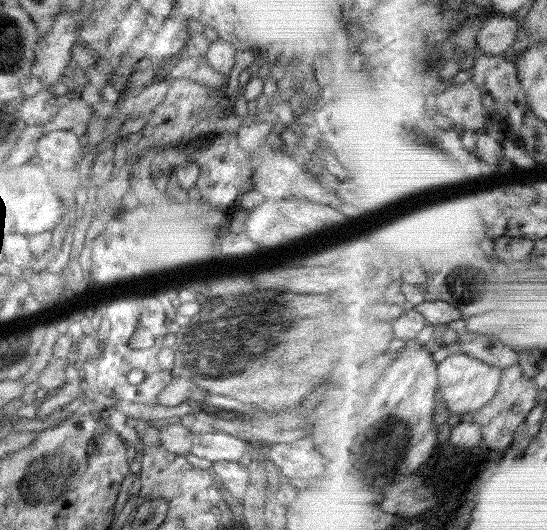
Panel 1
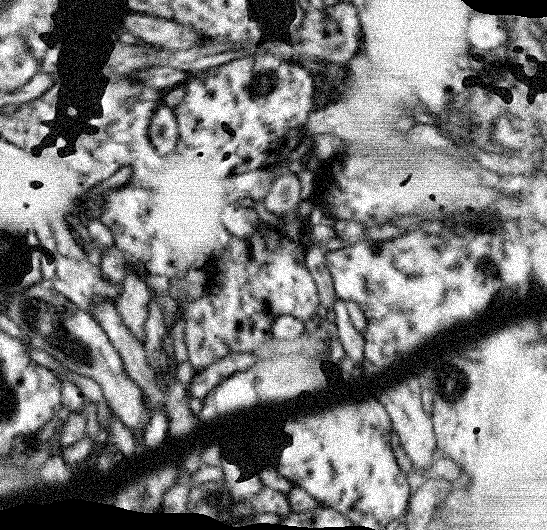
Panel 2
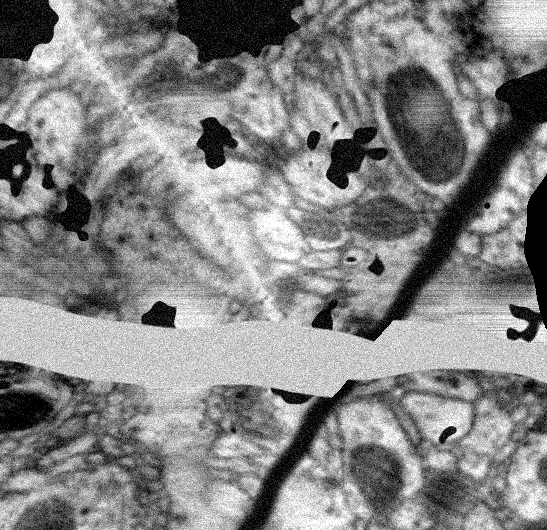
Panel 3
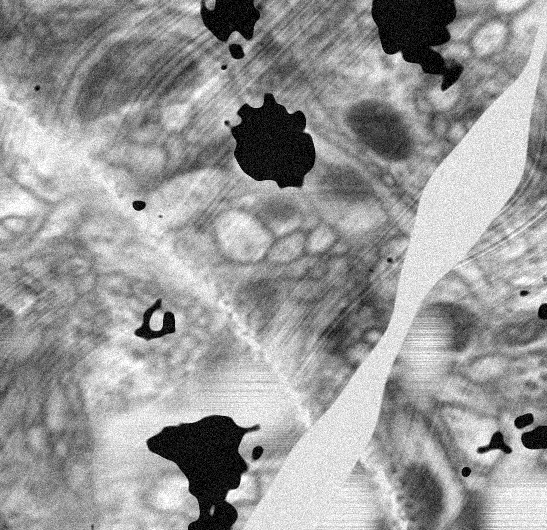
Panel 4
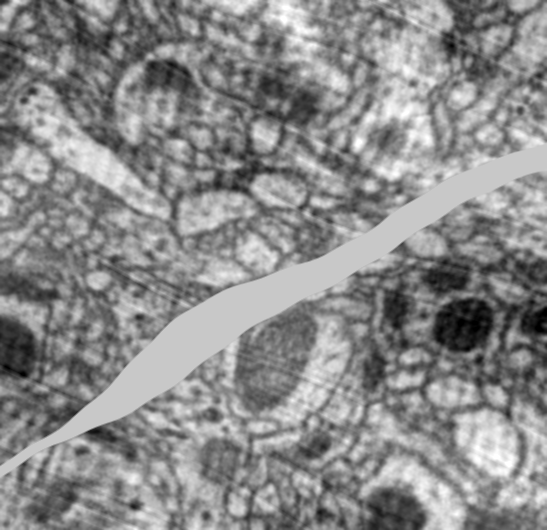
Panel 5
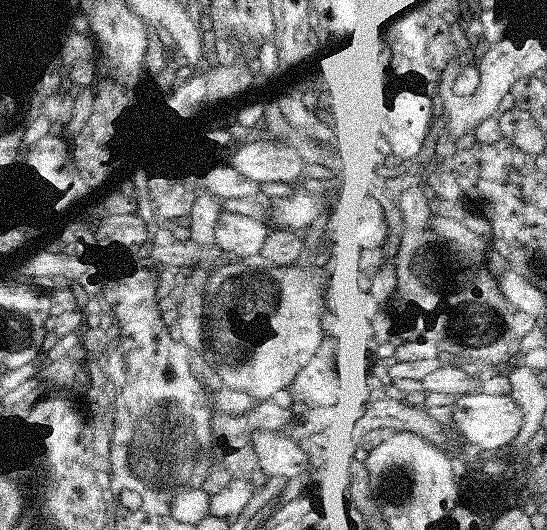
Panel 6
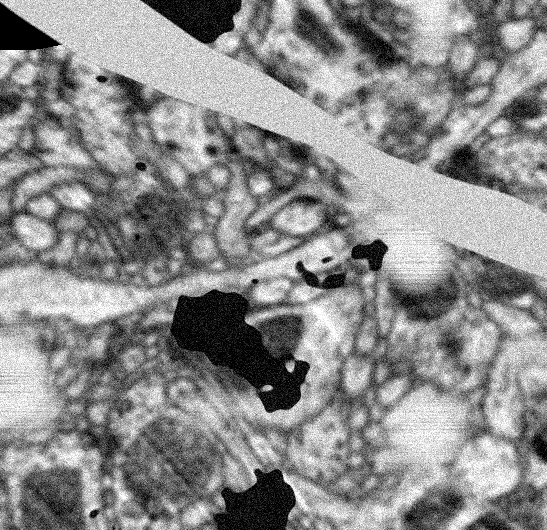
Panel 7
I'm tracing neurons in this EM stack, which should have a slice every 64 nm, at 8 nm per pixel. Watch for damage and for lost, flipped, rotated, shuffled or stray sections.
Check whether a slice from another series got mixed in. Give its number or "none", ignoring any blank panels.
2

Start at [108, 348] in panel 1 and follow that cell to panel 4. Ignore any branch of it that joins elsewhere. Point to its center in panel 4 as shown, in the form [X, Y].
[134, 400]

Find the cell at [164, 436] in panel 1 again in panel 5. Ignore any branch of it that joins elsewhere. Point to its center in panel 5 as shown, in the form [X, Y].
[239, 502]

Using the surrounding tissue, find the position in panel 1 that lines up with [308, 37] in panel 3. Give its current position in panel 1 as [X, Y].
[290, 121]

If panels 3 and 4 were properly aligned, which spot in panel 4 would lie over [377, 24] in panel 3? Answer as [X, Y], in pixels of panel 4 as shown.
[339, 67]

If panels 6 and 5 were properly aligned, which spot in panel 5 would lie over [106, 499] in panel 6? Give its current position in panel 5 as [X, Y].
[170, 510]

